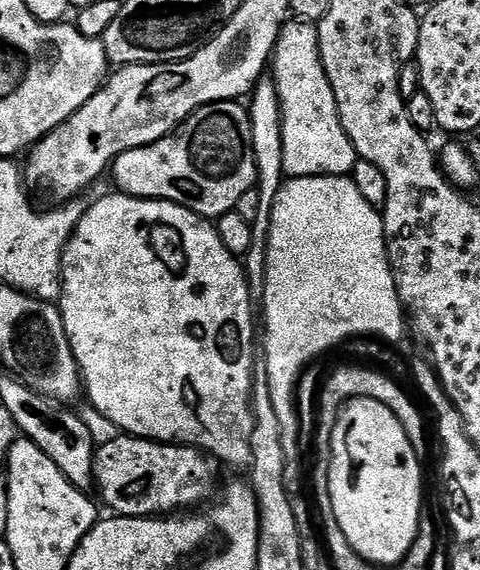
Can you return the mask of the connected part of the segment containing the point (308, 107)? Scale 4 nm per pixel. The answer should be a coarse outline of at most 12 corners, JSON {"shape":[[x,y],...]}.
{"shape":[[312,22],[285,23],[271,59],[289,178],[352,175]]}

